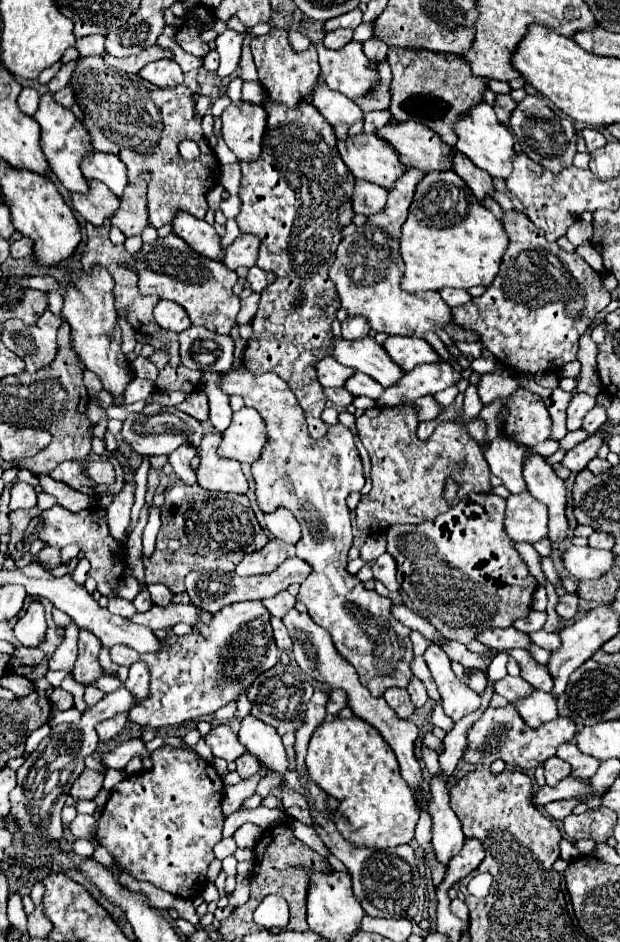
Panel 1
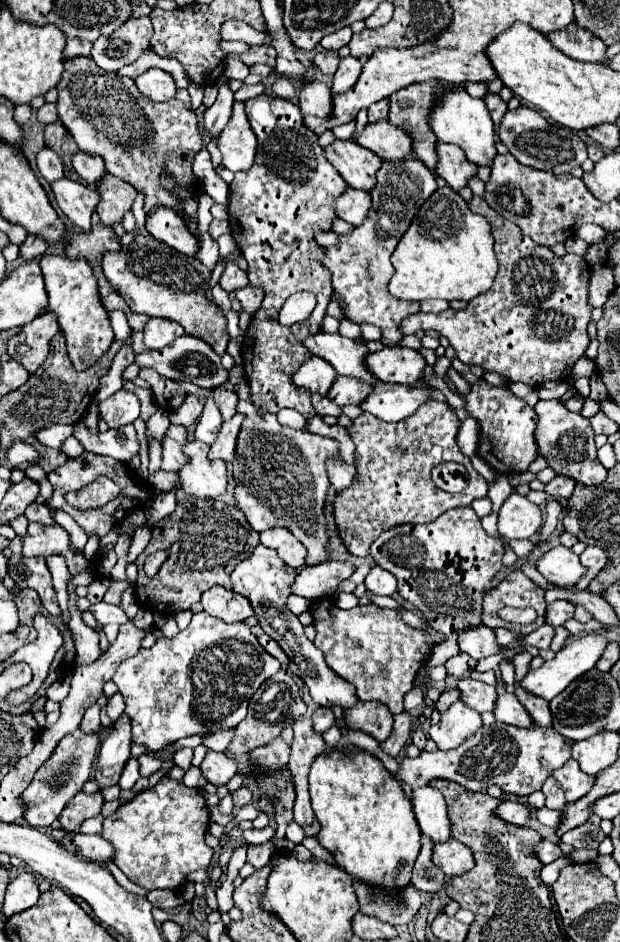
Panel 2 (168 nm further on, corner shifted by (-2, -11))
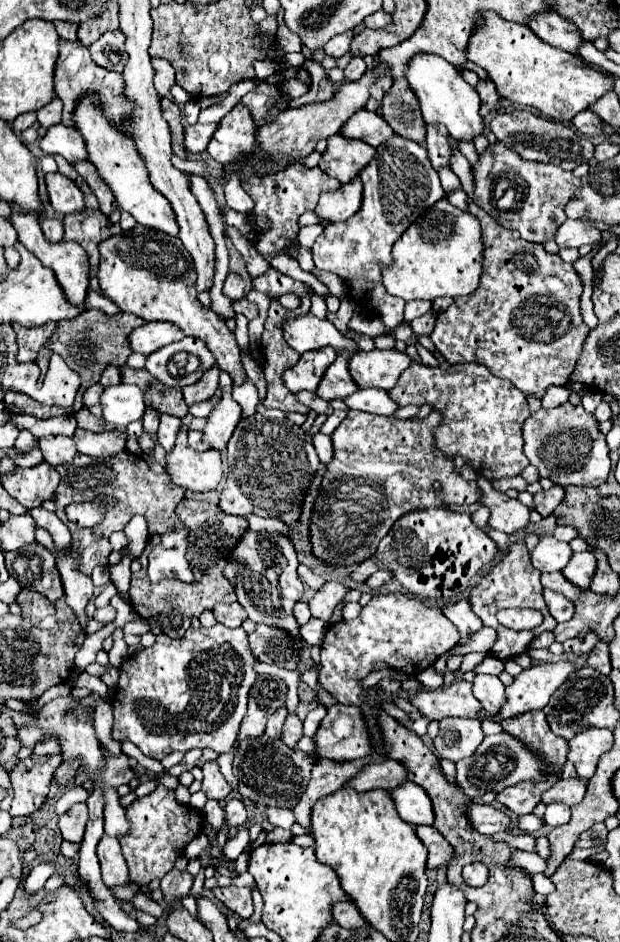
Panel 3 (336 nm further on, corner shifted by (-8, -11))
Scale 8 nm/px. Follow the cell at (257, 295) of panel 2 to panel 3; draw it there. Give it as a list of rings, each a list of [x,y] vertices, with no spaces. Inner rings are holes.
[[[239,299],[239,301],[235,301],[235,303],[233,303],[233,309],[235,309],[235,313],[245,315],[249,321],[257,317],[257,305],[251,303],[251,301],[247,301],[247,299]]]

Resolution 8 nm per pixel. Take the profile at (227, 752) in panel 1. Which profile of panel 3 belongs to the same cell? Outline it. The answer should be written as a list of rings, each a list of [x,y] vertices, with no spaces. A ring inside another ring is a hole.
[[[209,761],[203,765],[201,791],[207,795],[207,799],[215,799],[215,801],[223,801],[231,793],[231,787],[227,785],[225,777],[219,773],[219,767],[215,761]]]

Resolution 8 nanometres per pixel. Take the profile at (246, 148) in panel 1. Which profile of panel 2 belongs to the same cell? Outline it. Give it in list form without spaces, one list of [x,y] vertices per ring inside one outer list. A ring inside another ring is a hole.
[[[235,101],[233,105],[233,115],[219,135],[219,151],[223,155],[223,165],[231,171],[245,171],[253,167],[257,137],[245,115],[243,101]]]

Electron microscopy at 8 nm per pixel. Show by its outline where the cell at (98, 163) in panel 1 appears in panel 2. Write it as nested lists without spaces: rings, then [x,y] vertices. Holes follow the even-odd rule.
[[[79,151],[73,157],[73,167],[89,187],[97,187],[103,181],[103,177],[107,175],[103,159],[89,155],[89,153],[83,153],[83,151]]]

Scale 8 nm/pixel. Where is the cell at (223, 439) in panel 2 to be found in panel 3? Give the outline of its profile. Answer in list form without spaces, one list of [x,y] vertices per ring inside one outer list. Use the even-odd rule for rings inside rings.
[[[221,373],[219,389],[221,389],[221,397],[207,415],[207,425],[203,427],[203,441],[211,449],[225,451],[227,441],[241,419],[241,407],[231,399],[233,381],[231,377],[227,377],[227,373]]]

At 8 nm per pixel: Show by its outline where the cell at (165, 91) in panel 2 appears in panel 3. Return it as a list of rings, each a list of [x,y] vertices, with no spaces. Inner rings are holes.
[[[153,57],[151,61],[155,67],[155,89],[161,97],[165,97],[165,95],[169,95],[169,89],[175,83],[175,71],[167,61],[163,61],[159,57]]]

